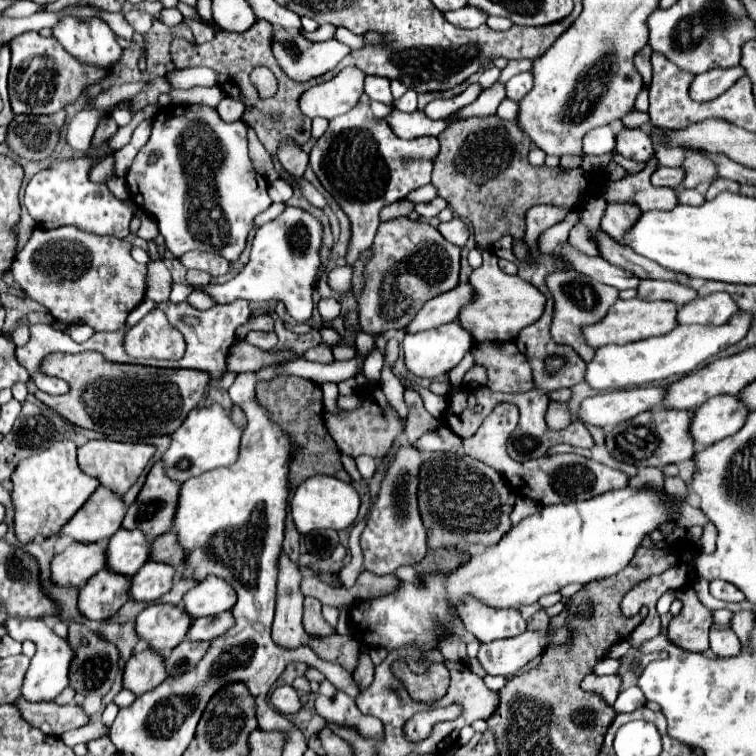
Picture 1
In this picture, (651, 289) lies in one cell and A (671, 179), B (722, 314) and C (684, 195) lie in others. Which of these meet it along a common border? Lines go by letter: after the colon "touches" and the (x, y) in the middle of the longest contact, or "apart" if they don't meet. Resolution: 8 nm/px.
A: apart
B: touches (688, 303)
C: apart

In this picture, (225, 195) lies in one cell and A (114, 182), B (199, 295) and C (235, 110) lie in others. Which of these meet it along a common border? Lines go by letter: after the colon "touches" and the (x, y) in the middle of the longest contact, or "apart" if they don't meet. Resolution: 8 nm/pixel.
A: touches (128, 188)
B: apart
C: touches (224, 119)

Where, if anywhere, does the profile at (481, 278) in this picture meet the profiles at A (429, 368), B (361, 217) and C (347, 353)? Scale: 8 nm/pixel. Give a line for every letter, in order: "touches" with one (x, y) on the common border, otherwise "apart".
A: touches (465, 330)
B: apart
C: apart

